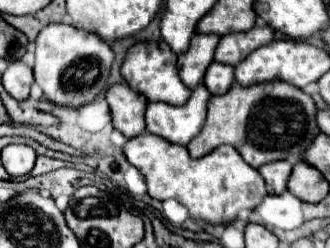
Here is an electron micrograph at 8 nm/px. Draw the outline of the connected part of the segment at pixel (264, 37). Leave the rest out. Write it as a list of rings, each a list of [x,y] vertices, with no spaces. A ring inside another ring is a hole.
[[[255,26],[249,32],[227,34],[221,38],[221,42],[215,50],[215,60],[221,64],[237,66],[253,50],[269,44],[271,40],[273,40],[273,28],[271,26]]]

